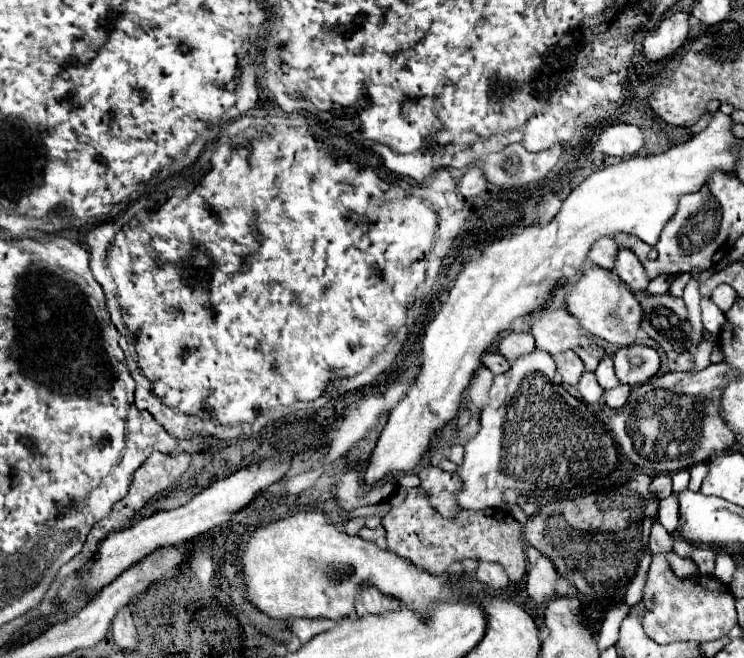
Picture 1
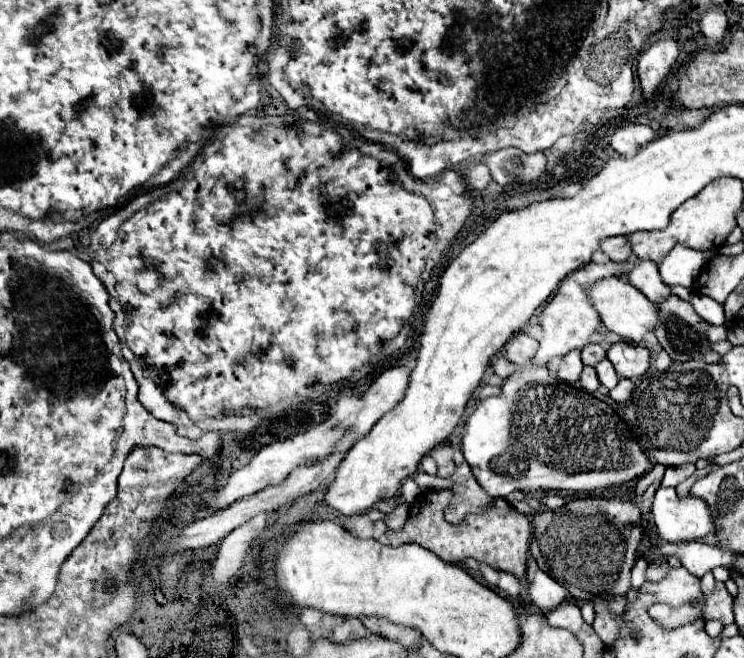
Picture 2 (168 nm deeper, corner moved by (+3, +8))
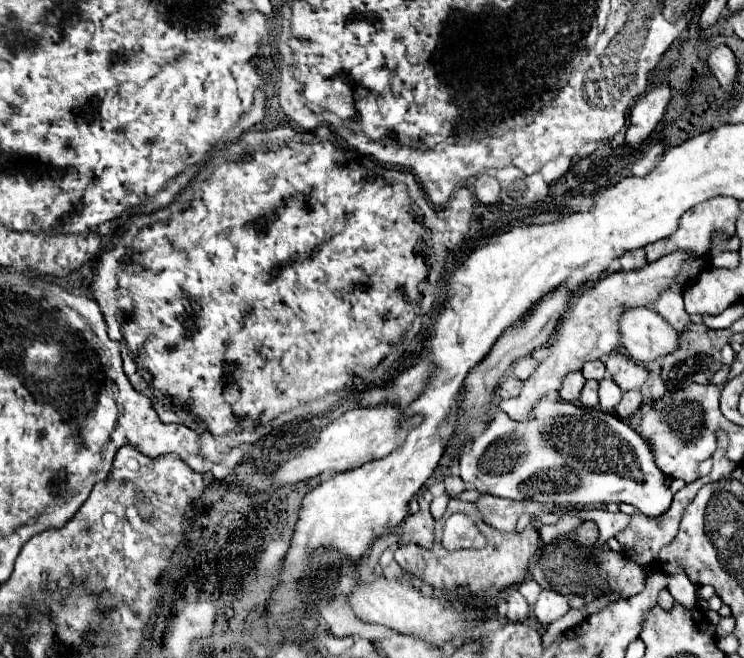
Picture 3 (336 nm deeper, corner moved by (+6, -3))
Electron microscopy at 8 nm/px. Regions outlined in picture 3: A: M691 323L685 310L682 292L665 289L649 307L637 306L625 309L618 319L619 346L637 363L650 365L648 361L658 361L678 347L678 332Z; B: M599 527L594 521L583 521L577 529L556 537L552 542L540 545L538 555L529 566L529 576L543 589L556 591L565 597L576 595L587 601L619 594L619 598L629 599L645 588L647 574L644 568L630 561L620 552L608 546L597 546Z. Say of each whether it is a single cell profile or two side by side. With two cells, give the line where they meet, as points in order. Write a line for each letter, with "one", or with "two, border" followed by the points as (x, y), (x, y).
A: two, border (650, 308), (653, 308), (677, 332)
B: one

